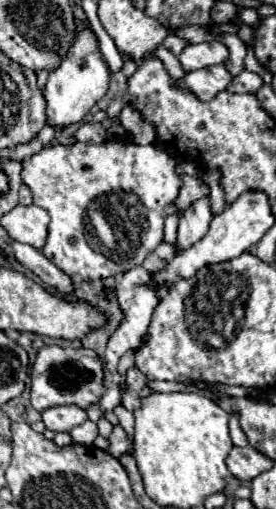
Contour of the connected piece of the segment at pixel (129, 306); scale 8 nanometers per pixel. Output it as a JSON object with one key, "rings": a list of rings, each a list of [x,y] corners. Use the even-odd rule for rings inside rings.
{"rings":[[[135,267],[135,269],[131,269],[131,271],[123,273],[121,281],[117,283],[117,299],[119,299],[119,305],[121,305],[121,309],[123,309],[123,313],[125,313],[125,321],[123,321],[121,327],[111,335],[111,339],[109,339],[109,343],[107,343],[105,367],[107,367],[111,373],[115,373],[121,355],[125,355],[129,349],[135,349],[135,347],[139,345],[141,335],[147,331],[147,327],[149,327],[149,323],[151,323],[151,315],[153,315],[153,311],[155,311],[159,299],[157,299],[157,295],[155,295],[155,289],[149,287],[149,279],[153,279],[153,277],[151,277],[149,271],[145,271],[145,267]]]}

